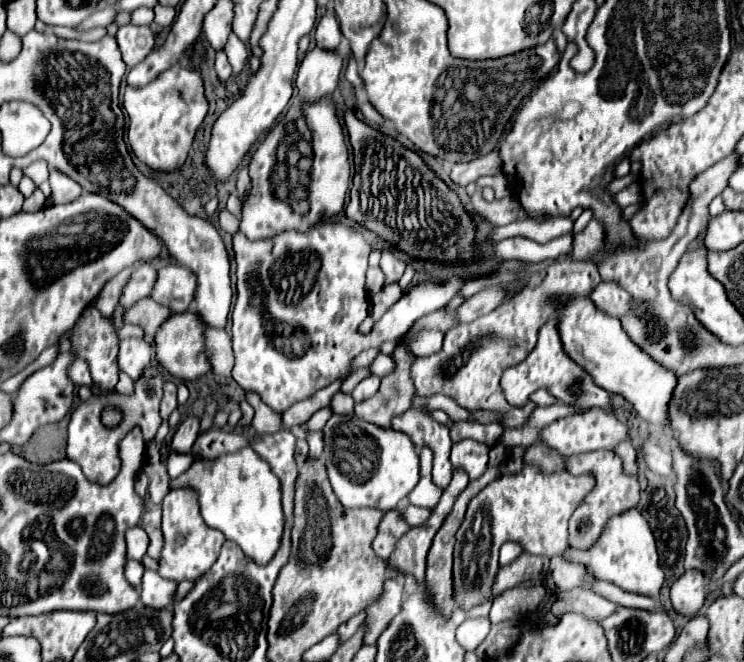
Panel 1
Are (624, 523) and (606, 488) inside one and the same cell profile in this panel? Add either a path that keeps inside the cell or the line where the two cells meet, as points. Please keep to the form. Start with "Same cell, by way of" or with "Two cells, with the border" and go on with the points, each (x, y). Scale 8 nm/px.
Two cells, with the border (569, 548), (582, 551), (591, 549), (599, 541), (607, 522), (612, 517), (636, 508)

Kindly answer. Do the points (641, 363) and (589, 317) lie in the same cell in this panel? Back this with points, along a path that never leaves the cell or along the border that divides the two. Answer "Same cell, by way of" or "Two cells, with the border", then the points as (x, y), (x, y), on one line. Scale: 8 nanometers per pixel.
Same cell, by way of (614, 341)

